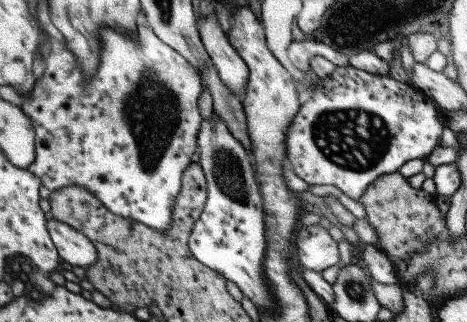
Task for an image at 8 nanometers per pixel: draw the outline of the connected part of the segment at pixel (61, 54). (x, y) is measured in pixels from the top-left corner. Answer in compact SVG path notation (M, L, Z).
M137 26L137 34L139 34L139 42L133 42L127 36L121 36L121 34L113 32L113 30L101 30L103 48L101 48L101 58L99 58L99 70L89 82L85 82L75 56L71 56L71 52L67 52L67 48L61 48L61 44L55 42L53 38L47 38L49 42L45 42L45 46L49 44L47 46L49 54L45 58L45 70L43 70L41 78L35 82L31 98L23 98L23 102L21 102L23 112L31 118L31 124L35 128L35 162L27 170L33 172L37 180L41 180L41 186L49 194L59 192L59 188L67 188L67 186L83 186L91 194L95 194L111 214L133 220L137 224L143 224L145 228L153 228L153 232L167 234L171 224L173 224L173 208L175 208L175 200L177 200L177 196L181 192L183 172L187 172L187 168L193 164L191 156L197 150L197 136L199 136L201 122L203 122L199 118L199 112L197 112L197 98L203 92L203 86L201 86L201 78L195 72L195 68L189 66L189 62L181 54L177 54L173 48L163 44L155 36L155 32L151 28Z

